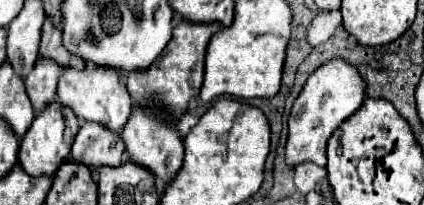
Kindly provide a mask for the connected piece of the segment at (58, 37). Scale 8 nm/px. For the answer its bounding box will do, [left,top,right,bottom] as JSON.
[40,20,86,70]

